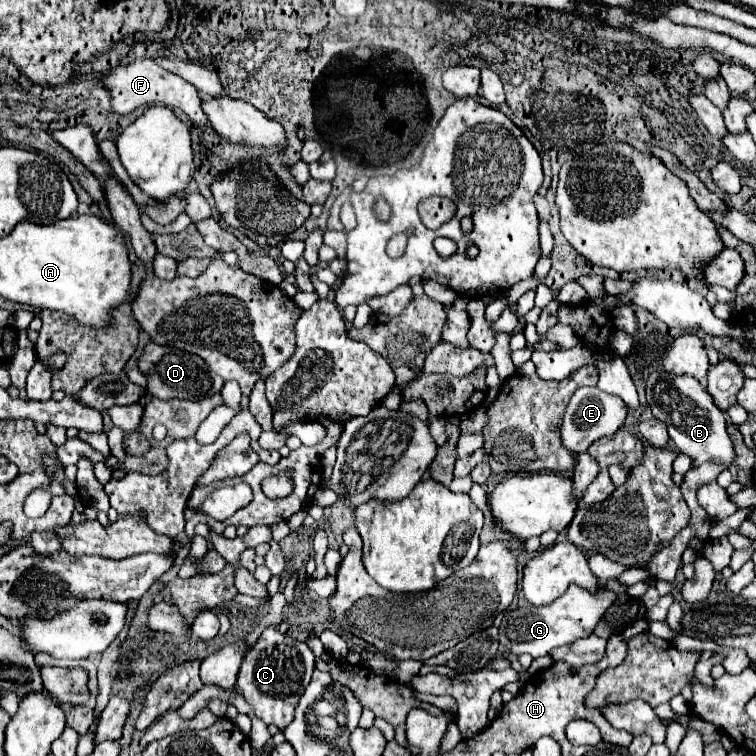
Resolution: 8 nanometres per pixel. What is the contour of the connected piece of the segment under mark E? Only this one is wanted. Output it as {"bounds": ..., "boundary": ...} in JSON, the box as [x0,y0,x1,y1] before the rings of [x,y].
{"bounds":[561,386,629,452],"boundary":[[[597,386],[577,388],[569,406],[567,406],[565,418],[563,418],[563,426],[561,426],[563,444],[573,452],[585,452],[589,448],[589,444],[593,444],[595,440],[613,436],[619,428],[623,428],[627,412],[629,412],[627,404],[615,394],[601,392]]]}

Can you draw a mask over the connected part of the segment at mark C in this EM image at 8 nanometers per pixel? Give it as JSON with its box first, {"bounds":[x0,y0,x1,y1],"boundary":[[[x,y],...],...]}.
{"bounds":[229,626,315,730],"boundary":[[[269,626],[259,636],[257,644],[247,652],[239,670],[237,686],[233,686],[229,694],[241,694],[249,702],[257,718],[283,730],[293,720],[293,708],[311,680],[311,674],[315,670],[313,660],[315,656],[305,642],[293,640],[291,636],[281,634],[273,626]]]}

